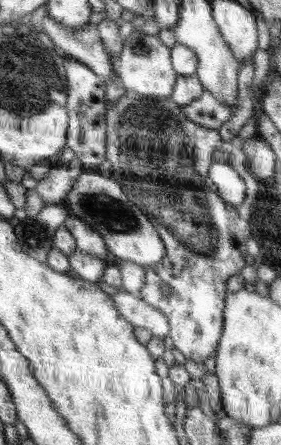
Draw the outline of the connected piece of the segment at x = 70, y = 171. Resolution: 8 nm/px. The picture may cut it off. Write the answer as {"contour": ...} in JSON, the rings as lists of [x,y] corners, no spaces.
{"contour":[[[76,159],[66,165],[55,162],[47,176],[34,189],[47,205],[61,204],[83,170],[81,162]]]}

